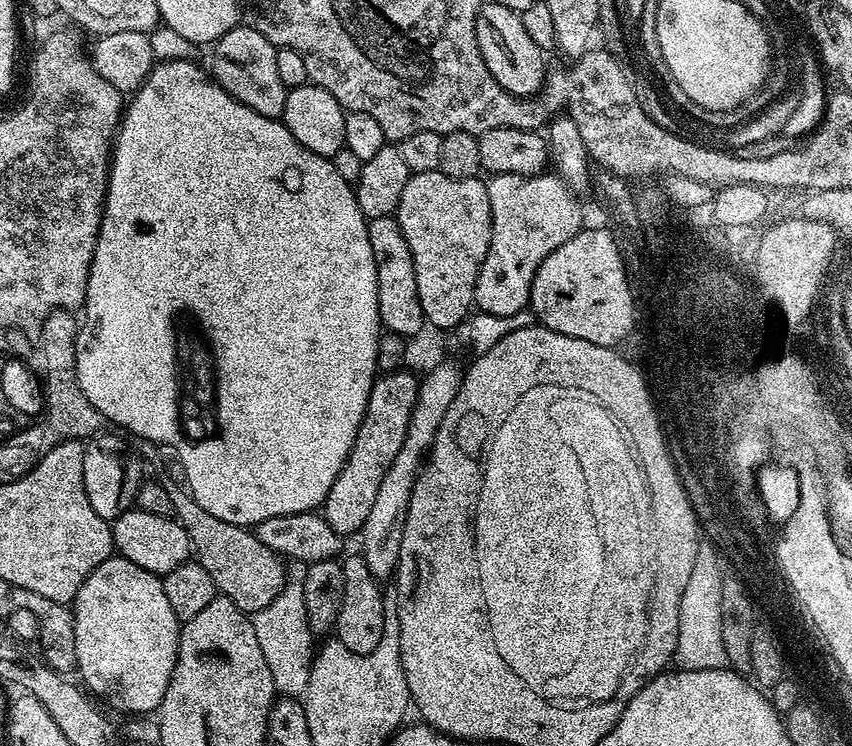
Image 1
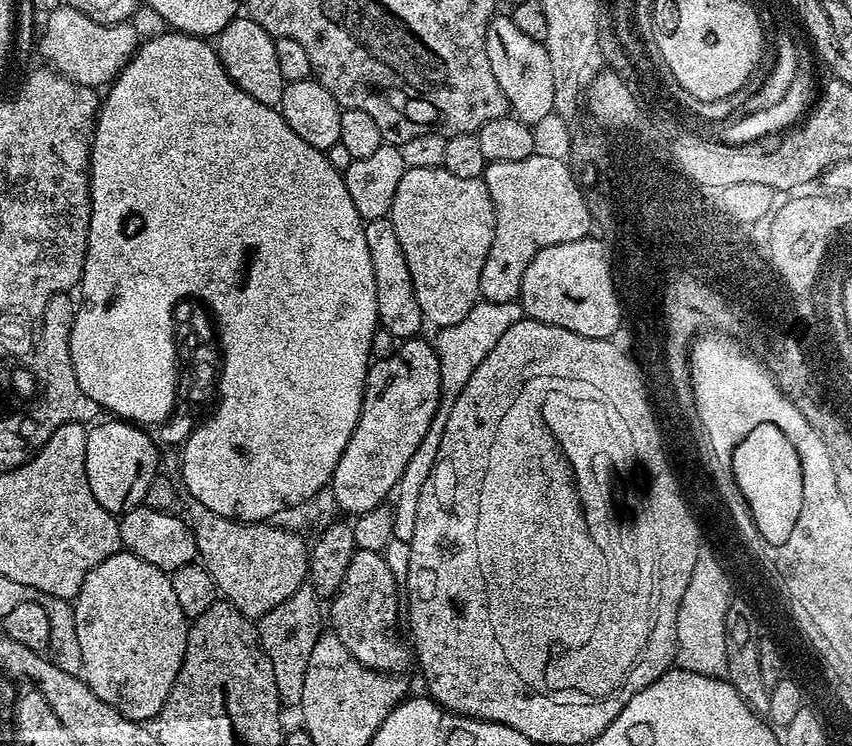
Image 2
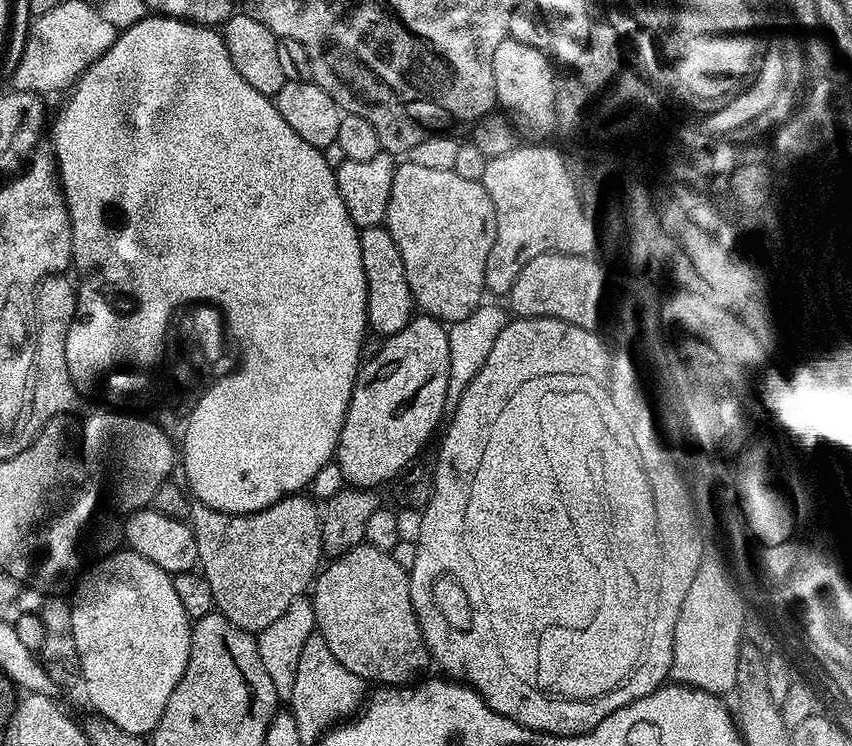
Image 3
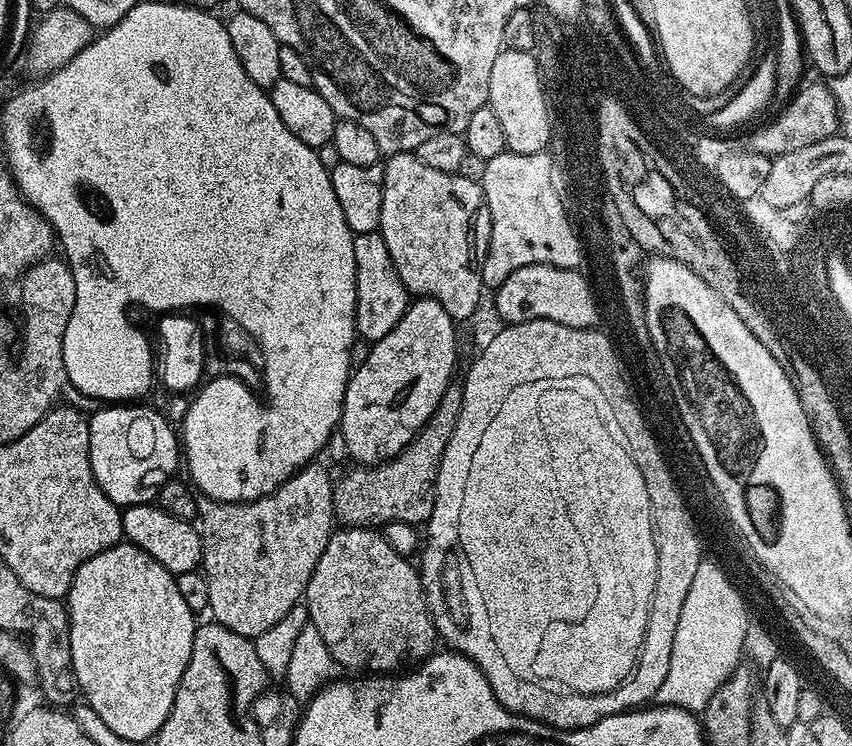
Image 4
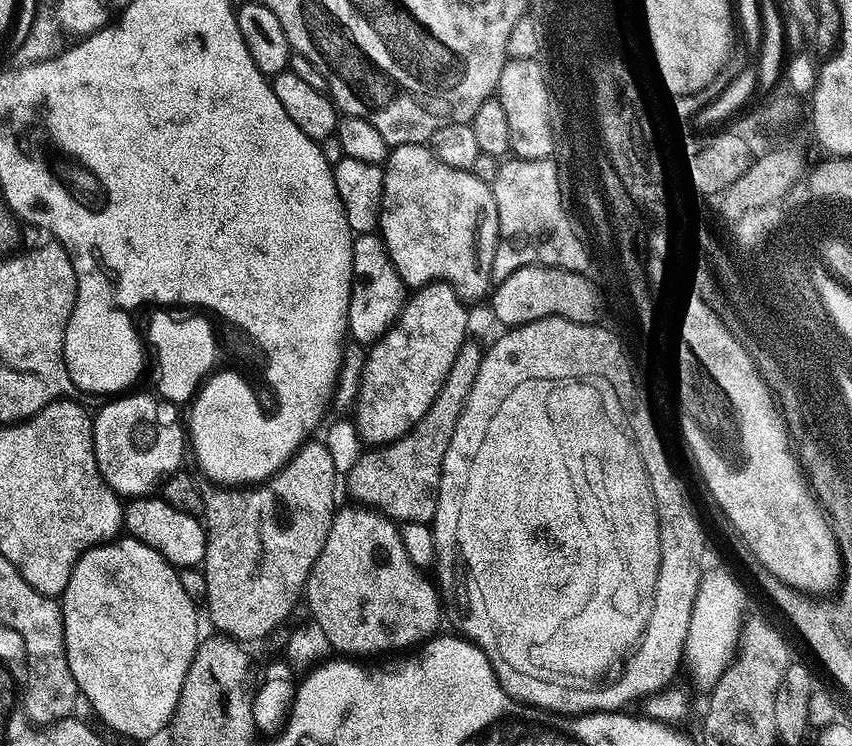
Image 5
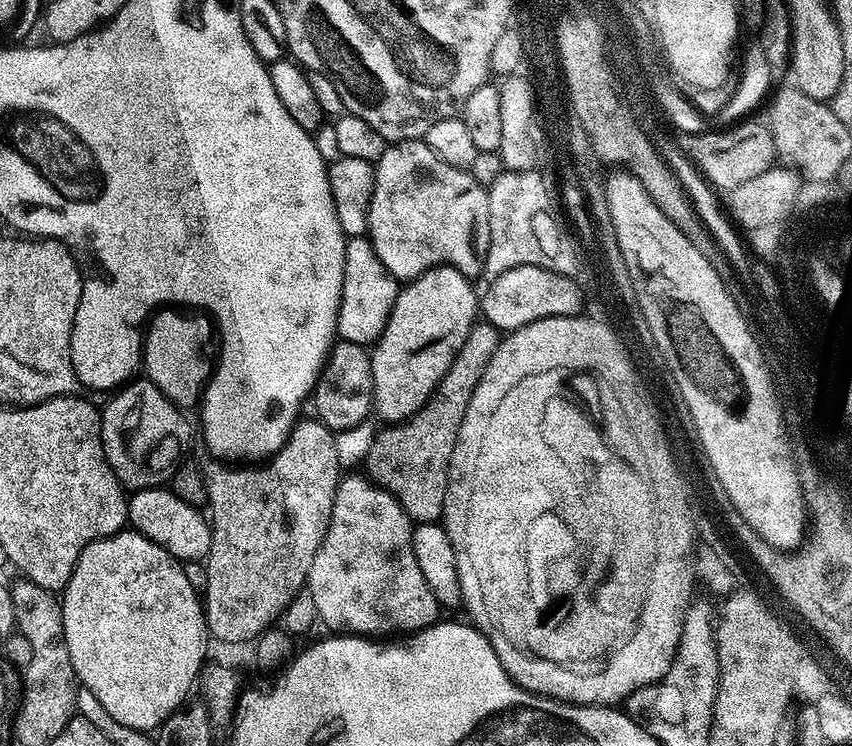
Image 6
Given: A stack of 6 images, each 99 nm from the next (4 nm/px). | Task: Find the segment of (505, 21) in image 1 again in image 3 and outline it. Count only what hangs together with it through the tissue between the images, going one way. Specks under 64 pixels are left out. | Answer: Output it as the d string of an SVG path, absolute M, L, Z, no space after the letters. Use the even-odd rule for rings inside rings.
M505 38L492 59L497 105L505 108L507 119L515 127L527 132L544 132L552 123L552 87L558 80L552 76L553 61L544 55L541 49Z

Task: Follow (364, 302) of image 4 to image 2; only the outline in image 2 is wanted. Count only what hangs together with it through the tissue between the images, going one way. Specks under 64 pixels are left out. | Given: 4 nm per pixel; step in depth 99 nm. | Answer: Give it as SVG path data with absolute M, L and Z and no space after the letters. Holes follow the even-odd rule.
M391 219L369 220L364 225L366 246L370 250L370 262L374 266L374 290L378 298L378 324L389 331L397 341L411 340L417 335L420 324L425 323L418 298L414 298L414 282L410 278L410 266L406 266L406 254L394 234Z

